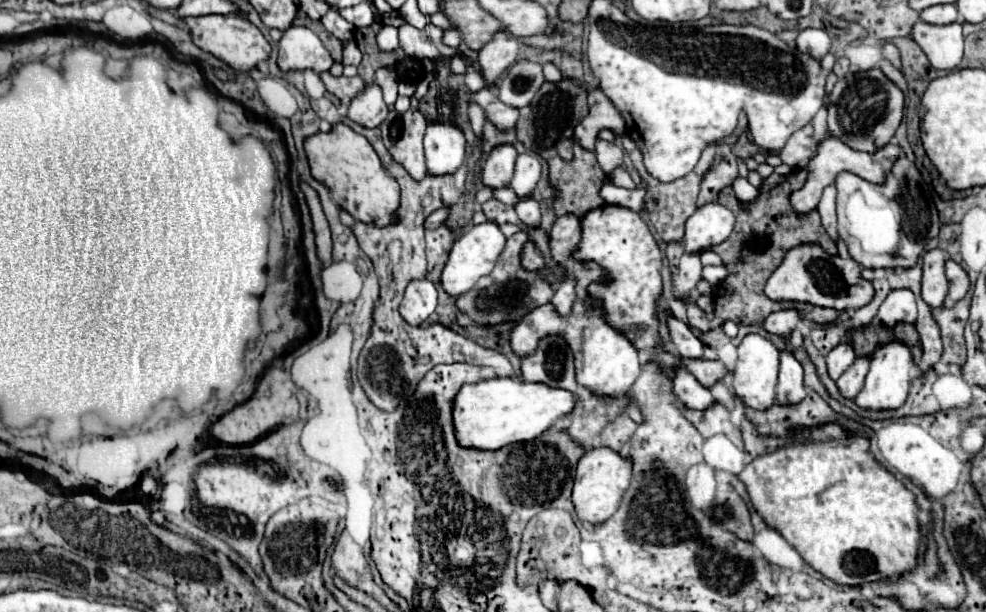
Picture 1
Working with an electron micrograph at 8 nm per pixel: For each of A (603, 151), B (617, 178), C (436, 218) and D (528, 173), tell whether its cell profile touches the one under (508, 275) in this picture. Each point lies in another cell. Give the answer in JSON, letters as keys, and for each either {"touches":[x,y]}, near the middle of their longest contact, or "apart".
{"A":"apart","B":"apart","C":"apart","D":"apart"}

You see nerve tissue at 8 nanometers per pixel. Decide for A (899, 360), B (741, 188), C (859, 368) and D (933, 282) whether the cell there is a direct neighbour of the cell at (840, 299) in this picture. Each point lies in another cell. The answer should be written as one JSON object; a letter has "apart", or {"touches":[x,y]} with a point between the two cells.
{"A":"apart","B":"apart","C":"apart","D":"apart"}

